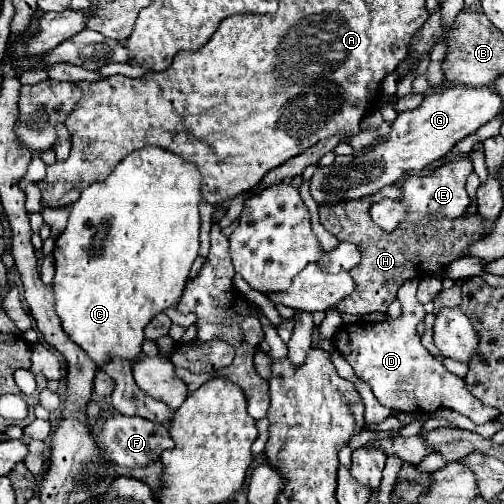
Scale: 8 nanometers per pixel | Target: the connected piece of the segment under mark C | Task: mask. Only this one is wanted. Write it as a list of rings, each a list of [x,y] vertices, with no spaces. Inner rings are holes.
[[[146,146],[146,148],[140,148],[138,152],[132,152],[130,156],[126,156],[104,182],[98,182],[98,184],[92,184],[92,186],[84,188],[80,200],[72,204],[68,226],[56,238],[56,246],[54,246],[54,252],[52,252],[54,262],[56,262],[56,276],[54,276],[54,282],[52,282],[54,298],[56,298],[54,308],[56,308],[56,314],[62,322],[64,332],[70,336],[70,340],[74,340],[90,356],[92,362],[96,362],[98,368],[102,364],[106,364],[106,360],[114,360],[114,356],[118,356],[122,360],[130,360],[130,362],[138,360],[138,356],[142,354],[146,324],[156,314],[160,314],[166,308],[178,304],[178,300],[182,296],[182,290],[184,290],[184,284],[186,284],[186,278],[188,278],[188,272],[190,272],[190,266],[198,258],[198,234],[200,234],[198,204],[202,200],[200,198],[200,180],[202,180],[202,176],[200,176],[200,172],[194,164],[190,164],[190,162],[182,160],[180,156],[176,156],[168,150],[162,150],[158,146]]]

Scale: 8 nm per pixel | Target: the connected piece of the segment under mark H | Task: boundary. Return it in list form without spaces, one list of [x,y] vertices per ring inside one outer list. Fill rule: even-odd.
[[[384,186],[378,194],[352,200],[352,202],[342,202],[334,206],[322,206],[320,210],[320,222],[322,226],[334,234],[338,240],[352,242],[360,248],[362,252],[362,262],[350,270],[352,280],[356,282],[354,292],[346,296],[344,300],[338,302],[338,310],[346,314],[372,314],[372,312],[382,312],[386,314],[388,306],[396,300],[398,288],[410,280],[422,280],[428,276],[436,276],[448,268],[450,262],[468,256],[468,246],[478,242],[486,234],[486,222],[482,220],[480,214],[464,214],[458,220],[434,220],[434,224],[408,224],[404,226],[404,232],[384,232],[380,226],[376,226],[368,214],[370,206],[382,198],[394,198],[402,196],[400,186]]]

